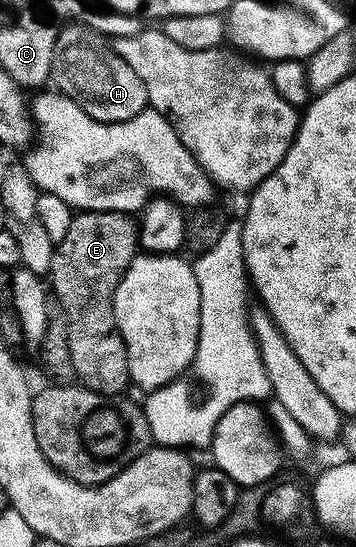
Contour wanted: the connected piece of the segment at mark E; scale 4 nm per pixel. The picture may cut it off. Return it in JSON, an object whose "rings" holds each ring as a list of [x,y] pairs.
{"rings":[[[83,211],[75,214],[68,225],[68,231],[54,248],[48,272],[48,283],[52,288],[53,298],[66,314],[66,324],[70,330],[68,349],[72,349],[72,365],[76,365],[77,382],[107,397],[120,394],[130,383],[126,346],[114,325],[113,300],[122,274],[140,251],[139,224],[130,219],[133,218],[121,211]]]}

